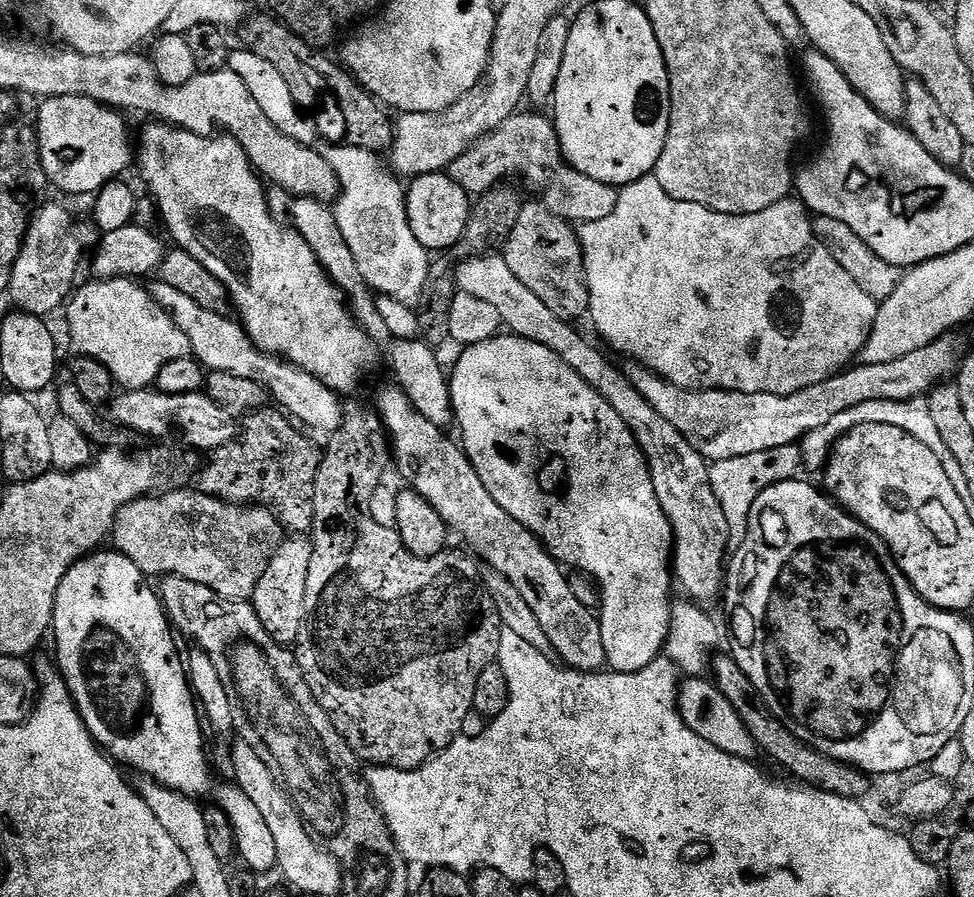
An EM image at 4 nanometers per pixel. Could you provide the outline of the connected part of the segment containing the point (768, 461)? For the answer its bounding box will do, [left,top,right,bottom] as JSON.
[710,445,803,554]

